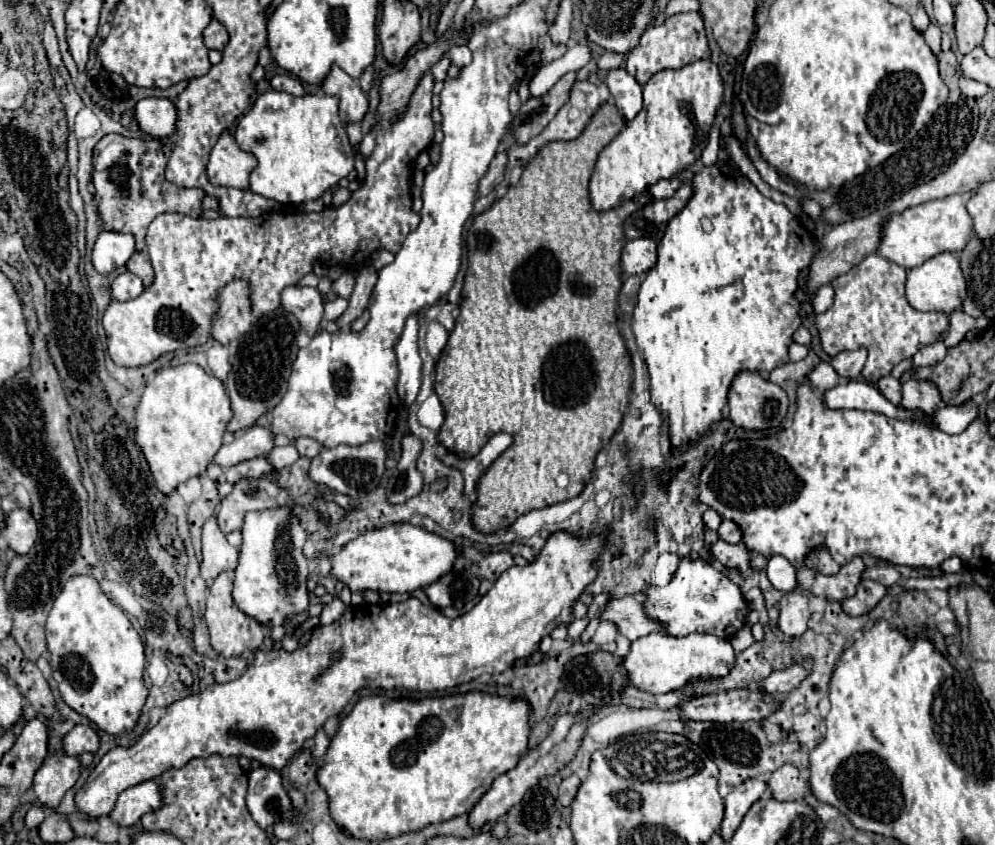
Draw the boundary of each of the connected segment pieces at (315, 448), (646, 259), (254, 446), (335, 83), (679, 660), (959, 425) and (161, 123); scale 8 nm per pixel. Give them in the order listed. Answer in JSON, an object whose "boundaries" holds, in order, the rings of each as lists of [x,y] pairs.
{"boundaries":[[[[299,437],[295,441],[295,447],[297,447],[299,455],[305,455],[305,457],[317,457],[325,449],[319,441],[315,441],[311,437]]],[[[647,237],[627,241],[621,255],[623,273],[629,273],[629,275],[647,273],[647,269],[655,267],[655,261],[657,261],[657,243]]],[[[253,425],[253,427],[245,429],[243,435],[237,437],[235,441],[223,445],[215,455],[215,463],[219,463],[223,469],[227,469],[241,461],[263,457],[273,447],[275,447],[273,433],[261,425]]],[[[337,65],[331,67],[331,73],[323,81],[323,91],[327,95],[339,97],[339,101],[341,101],[339,103],[339,117],[341,117],[343,125],[347,125],[347,123],[359,123],[365,117],[365,113],[369,111],[367,97],[363,95],[363,91],[357,85],[357,81],[351,79]]],[[[651,633],[633,641],[633,647],[621,663],[631,679],[631,685],[643,689],[647,693],[669,693],[675,689],[683,689],[689,683],[697,683],[699,679],[721,679],[731,673],[735,667],[735,651],[729,641],[719,639],[715,635],[687,635],[673,637],[669,633]]],[[[965,401],[963,405],[945,405],[931,417],[933,425],[945,433],[963,433],[967,425],[977,417],[975,401]]],[[[163,97],[139,101],[135,107],[135,119],[139,129],[155,139],[171,137],[177,131],[177,109],[169,99]]]]}

